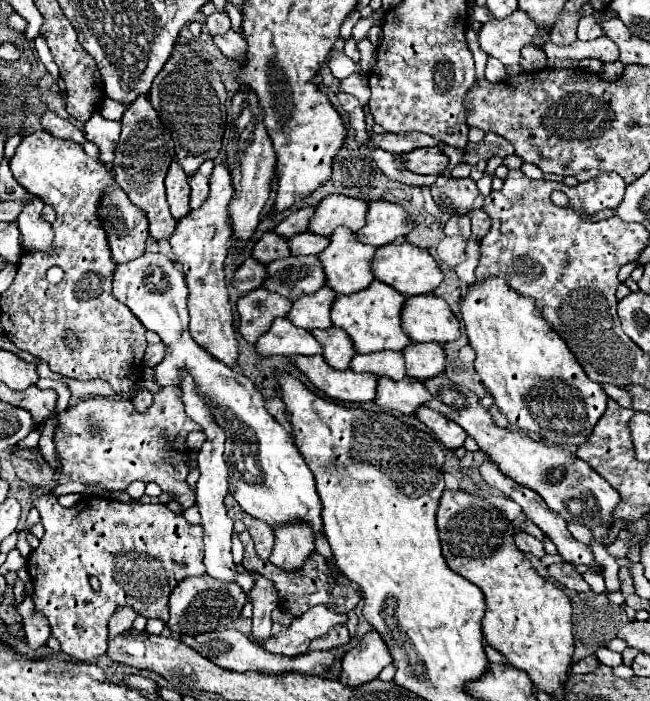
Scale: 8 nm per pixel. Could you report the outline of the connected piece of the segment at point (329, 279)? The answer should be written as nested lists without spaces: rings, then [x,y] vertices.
[[[334,230],[330,236],[330,246],[318,254],[326,274],[326,284],[336,294],[352,294],[364,290],[364,286],[370,286],[374,280],[370,270],[374,250],[374,246],[358,242],[352,230]]]

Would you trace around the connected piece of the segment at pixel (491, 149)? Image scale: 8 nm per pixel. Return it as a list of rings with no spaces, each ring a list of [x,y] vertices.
[[[488,132],[480,144],[468,142],[464,162],[468,162],[468,164],[474,166],[478,160],[488,160],[488,158],[492,158],[492,156],[506,158],[508,154],[514,154],[514,146],[510,146],[510,144],[506,142],[506,138],[500,138],[498,134],[490,134],[490,132]]]

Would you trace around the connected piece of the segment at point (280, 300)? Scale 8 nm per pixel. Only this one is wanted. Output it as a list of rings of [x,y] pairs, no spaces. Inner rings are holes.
[[[264,288],[250,290],[236,302],[240,314],[240,334],[246,342],[256,342],[262,334],[268,332],[274,318],[286,316],[292,302],[280,294],[272,294]]]

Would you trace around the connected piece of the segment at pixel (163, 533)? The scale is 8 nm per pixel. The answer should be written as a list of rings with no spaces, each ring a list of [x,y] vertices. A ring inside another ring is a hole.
[[[42,494],[42,496],[36,496],[32,498],[32,504],[34,508],[40,512],[42,516],[42,526],[46,528],[46,534],[44,538],[40,540],[40,546],[28,556],[28,562],[26,562],[26,568],[28,568],[28,574],[34,582],[34,608],[44,614],[48,618],[48,624],[50,624],[50,630],[52,630],[52,636],[60,642],[62,650],[72,656],[74,660],[80,660],[80,662],[90,662],[90,660],[96,660],[98,656],[102,656],[106,652],[106,646],[108,646],[108,620],[110,616],[120,608],[120,606],[132,606],[132,610],[138,614],[138,616],[144,616],[144,618],[160,618],[160,620],[168,620],[168,596],[170,592],[184,580],[184,578],[190,578],[190,576],[204,576],[206,574],[206,566],[202,562],[202,550],[204,550],[204,544],[202,544],[202,526],[200,524],[190,524],[182,514],[174,514],[172,510],[168,510],[166,504],[136,504],[136,506],[130,506],[130,504],[122,504],[122,502],[116,502],[116,500],[108,500],[108,498],[100,498],[100,496],[88,496],[84,498],[82,502],[78,502],[76,506],[72,508],[64,508],[58,498],[54,494]],[[90,576],[96,576],[100,580],[100,590],[94,592],[90,588],[90,582],[88,578]]]

